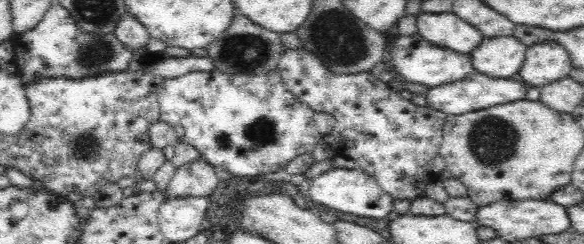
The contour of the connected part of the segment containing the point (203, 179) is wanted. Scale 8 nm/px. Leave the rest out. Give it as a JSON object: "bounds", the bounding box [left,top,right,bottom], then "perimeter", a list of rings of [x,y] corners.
{"bounds":[165,161,217,200],"perimeter":[[[195,161],[180,166],[165,186],[165,200],[211,196],[217,188],[217,175],[207,161]]]}

